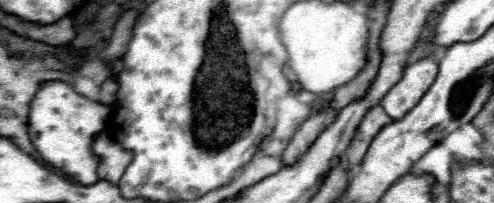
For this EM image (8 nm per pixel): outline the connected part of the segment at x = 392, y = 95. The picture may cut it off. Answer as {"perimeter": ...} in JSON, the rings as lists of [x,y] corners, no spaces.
{"perimeter":[[[432,58],[408,64],[402,80],[388,90],[380,106],[392,120],[400,120],[420,102],[420,98],[436,80],[436,74],[438,74],[438,64]]]}

